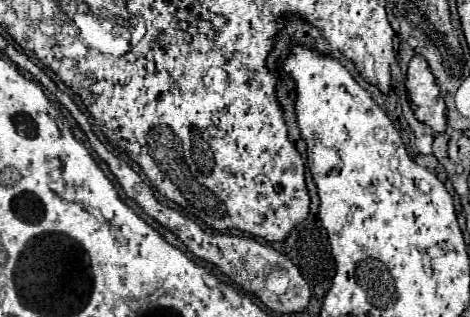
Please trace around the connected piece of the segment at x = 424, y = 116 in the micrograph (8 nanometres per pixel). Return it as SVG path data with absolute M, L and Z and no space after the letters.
M416 55L408 63L406 87L416 119L432 127L436 133L442 133L446 129L446 105L424 57Z

